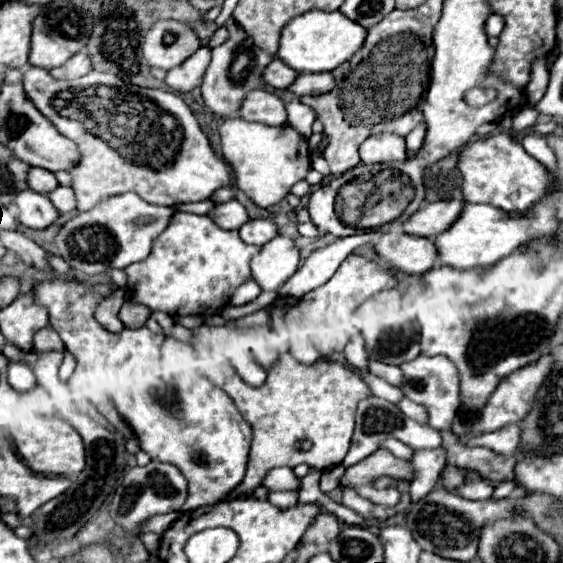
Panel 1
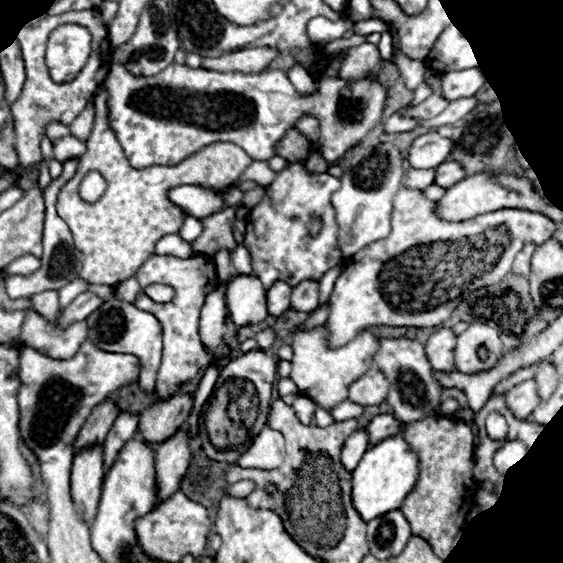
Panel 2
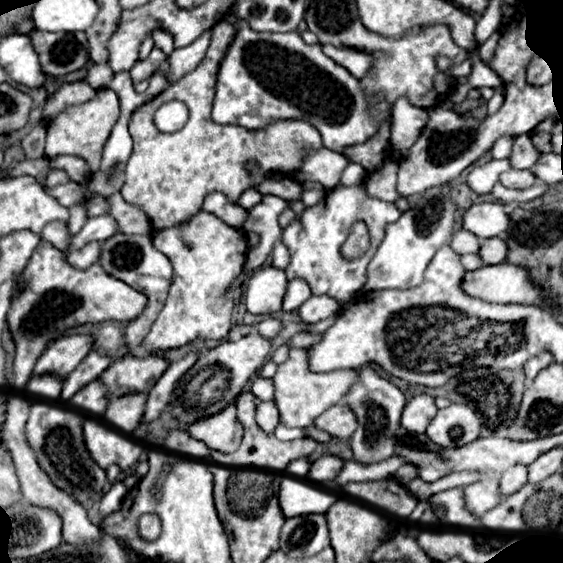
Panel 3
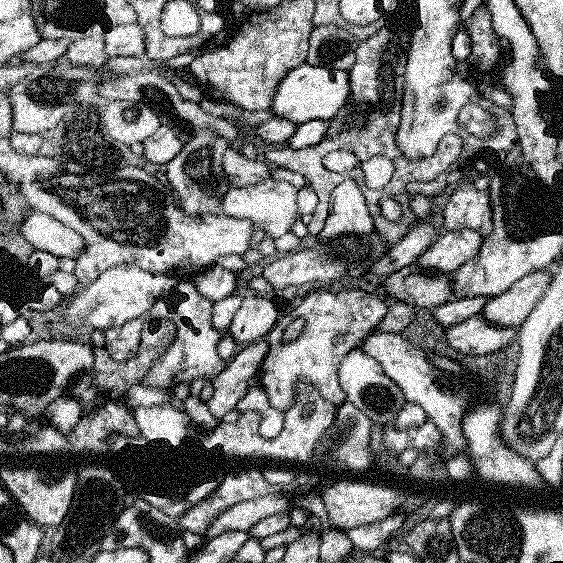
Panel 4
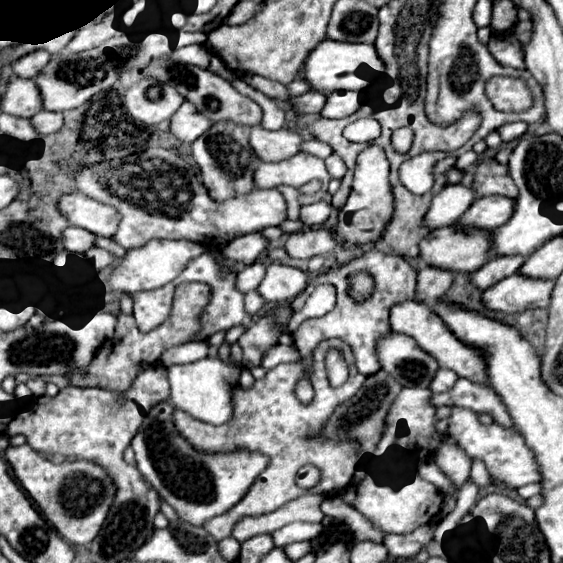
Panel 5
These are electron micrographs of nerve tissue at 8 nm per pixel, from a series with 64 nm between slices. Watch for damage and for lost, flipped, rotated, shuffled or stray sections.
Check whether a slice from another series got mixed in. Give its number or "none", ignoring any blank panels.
none

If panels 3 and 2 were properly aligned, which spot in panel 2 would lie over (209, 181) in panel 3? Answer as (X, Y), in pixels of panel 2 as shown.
(154, 228)

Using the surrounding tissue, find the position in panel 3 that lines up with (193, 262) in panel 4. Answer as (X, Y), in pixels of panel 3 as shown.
(344, 319)

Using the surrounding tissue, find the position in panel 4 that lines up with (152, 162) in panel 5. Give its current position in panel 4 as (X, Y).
(129, 186)

